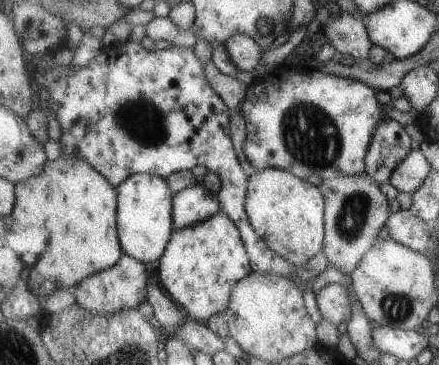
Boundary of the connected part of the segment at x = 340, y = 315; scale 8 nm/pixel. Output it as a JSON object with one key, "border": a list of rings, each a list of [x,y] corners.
{"border":[[[330,283],[319,289],[317,295],[321,311],[326,320],[340,325],[353,319],[352,293],[348,286]]]}

